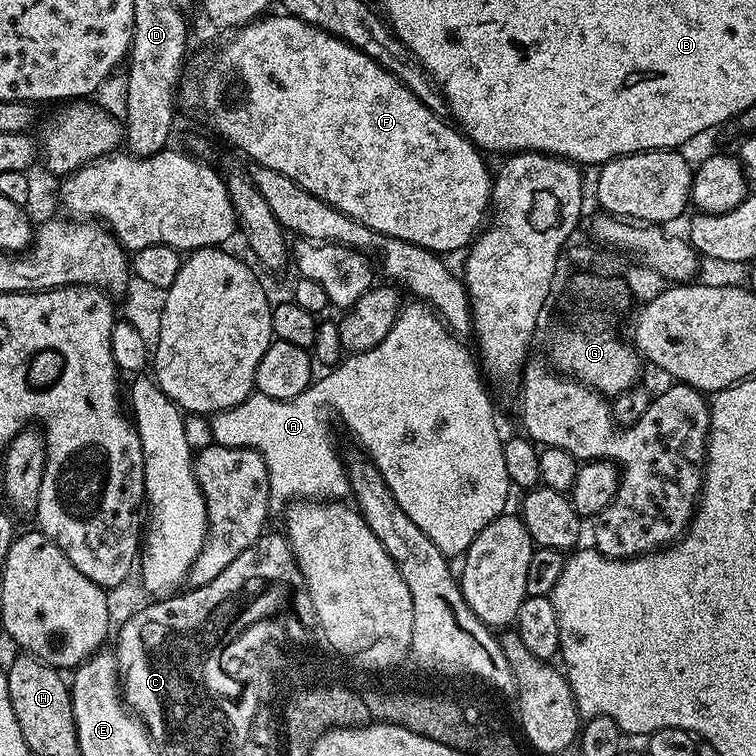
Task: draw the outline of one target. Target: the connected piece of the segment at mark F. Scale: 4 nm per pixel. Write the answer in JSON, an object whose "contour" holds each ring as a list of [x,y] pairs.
{"contour":[[[265,14],[258,20],[245,24],[243,28],[233,31],[227,37],[228,41],[217,50],[213,56],[208,56],[196,68],[196,76],[200,80],[185,79],[182,84],[182,96],[188,99],[188,104],[196,108],[200,104],[200,112],[204,120],[225,140],[233,144],[240,152],[249,156],[252,164],[261,164],[270,170],[278,170],[278,174],[286,174],[298,186],[302,186],[310,194],[322,198],[330,206],[342,210],[350,218],[362,222],[362,226],[370,226],[370,230],[380,232],[384,236],[402,238],[406,242],[414,242],[418,246],[430,249],[437,254],[449,254],[467,249],[478,233],[485,227],[486,217],[490,212],[492,203],[493,173],[488,172],[484,165],[485,157],[481,149],[477,148],[463,132],[457,130],[451,123],[445,122],[441,117],[435,116],[402,82],[398,82],[378,62],[374,62],[364,52],[351,48],[336,36],[323,32],[320,28],[302,22],[297,16],[279,14],[272,16]]]}

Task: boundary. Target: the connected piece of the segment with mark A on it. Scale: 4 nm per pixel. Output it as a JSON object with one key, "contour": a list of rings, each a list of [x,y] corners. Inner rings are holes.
{"contour":[[[423,302],[408,303],[405,303],[400,308],[399,315],[393,325],[390,326],[390,330],[382,342],[378,342],[376,346],[365,352],[353,352],[345,355],[339,364],[335,365],[331,370],[325,371],[328,373],[321,380],[320,377],[313,379],[312,383],[308,385],[308,389],[302,394],[298,394],[289,400],[275,400],[266,394],[256,392],[247,396],[238,406],[228,408],[224,412],[215,413],[210,420],[213,438],[215,443],[227,448],[254,448],[262,454],[262,458],[266,462],[268,477],[270,478],[270,494],[268,498],[273,513],[283,513],[287,505],[298,500],[343,501],[350,492],[348,470],[342,456],[340,460],[335,446],[332,445],[332,436],[328,433],[328,416],[324,413],[325,404],[326,407],[333,408],[340,415],[341,422],[356,435],[357,442],[365,448],[361,449],[376,463],[382,478],[386,482],[386,486],[390,486],[390,494],[394,494],[398,506],[402,506],[402,510],[406,510],[406,514],[410,514],[410,522],[414,522],[414,526],[418,526],[418,530],[422,530],[422,534],[426,534],[426,538],[430,538],[430,542],[434,542],[434,546],[438,546],[438,550],[442,550],[445,556],[460,558],[468,551],[468,547],[472,545],[476,535],[490,522],[494,522],[496,516],[501,515],[507,509],[504,507],[508,504],[510,483],[503,457],[505,441],[502,437],[500,438],[500,432],[496,429],[496,416],[492,413],[492,400],[488,397],[488,392],[484,389],[483,382],[480,381],[481,369],[478,367],[477,357],[473,353],[473,357],[468,353],[467,346],[460,341],[463,339],[457,333],[450,332],[447,324],[427,304]]]}

